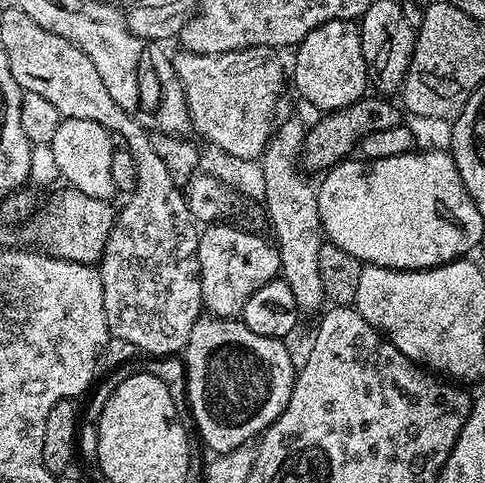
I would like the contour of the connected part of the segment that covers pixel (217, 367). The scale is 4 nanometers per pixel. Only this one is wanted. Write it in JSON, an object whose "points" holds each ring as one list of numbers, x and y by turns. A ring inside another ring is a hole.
{"points":[[201,314,194,325,194,329,191,330,189,343,182,350,182,362,186,372,186,380,188,379,188,403,192,406,192,415,196,418,196,427,200,430,200,435,204,438,205,445,212,450,212,453,233,451,251,444,257,436,267,431,270,424,286,409,286,405,292,396,292,391,296,387,296,372,298,370,297,364,295,362,292,364,292,355,288,352,288,345,285,340,262,337,258,333,254,333,254,329,247,327,239,318,220,319,216,315]]}

